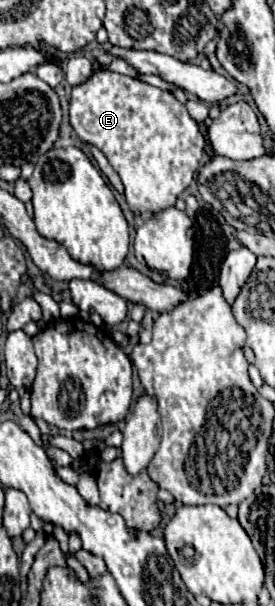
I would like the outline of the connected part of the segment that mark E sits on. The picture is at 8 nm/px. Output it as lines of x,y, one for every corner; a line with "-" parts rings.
98,70
84,84
72,88
70,124
84,142
90,142
104,152
110,166
118,172
124,184
126,204
136,216
144,212
158,214
164,208
174,206
176,198
192,184
204,152
204,136
200,134
198,122
188,114
184,104
180,104
168,90
154,88
112,70

